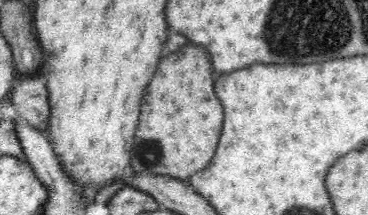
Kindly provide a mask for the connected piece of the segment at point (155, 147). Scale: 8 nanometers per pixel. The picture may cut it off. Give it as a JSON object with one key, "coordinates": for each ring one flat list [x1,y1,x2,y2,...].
{"coordinates":[[186,44,178,52,160,60,142,100,140,124,130,160,131,174,125,180,136,173,152,172,156,176,170,176,182,181,208,166,216,152,224,120,212,76,210,56,200,46]]}

